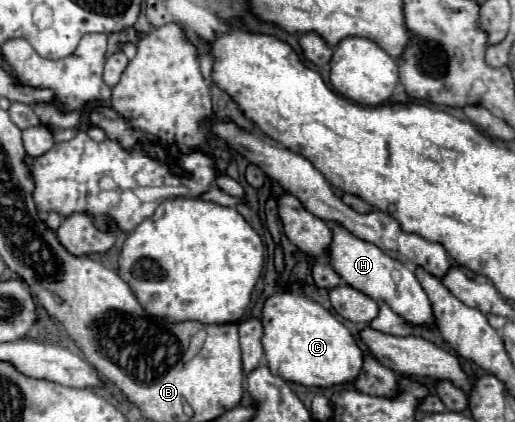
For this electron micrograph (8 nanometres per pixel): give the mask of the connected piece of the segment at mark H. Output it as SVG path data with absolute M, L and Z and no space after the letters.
M338 224L334 226L332 232L336 232L336 236L332 238L330 262L336 268L336 272L352 288L364 292L366 296L370 296L374 300L386 302L398 316L402 316L406 322L410 322L414 326L428 326L428 328L436 326L432 304L430 304L420 280L416 278L416 274L408 266L404 266L402 262L384 254L378 246L352 236L346 228L342 228Z

